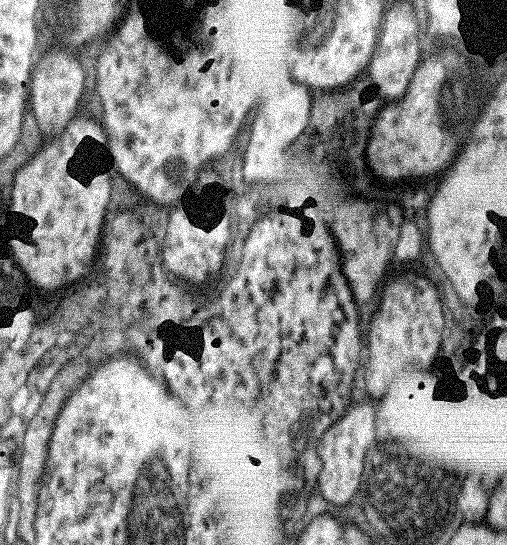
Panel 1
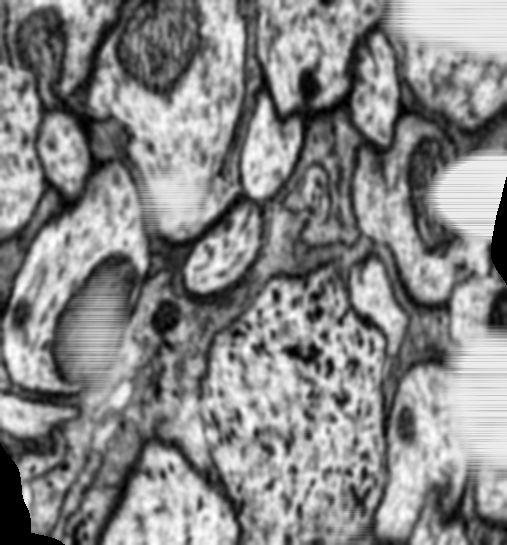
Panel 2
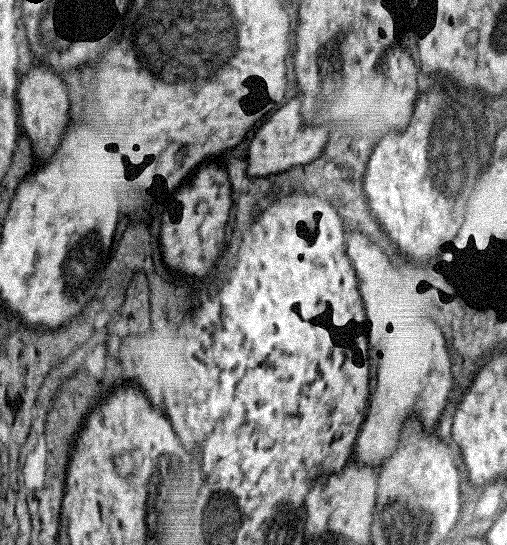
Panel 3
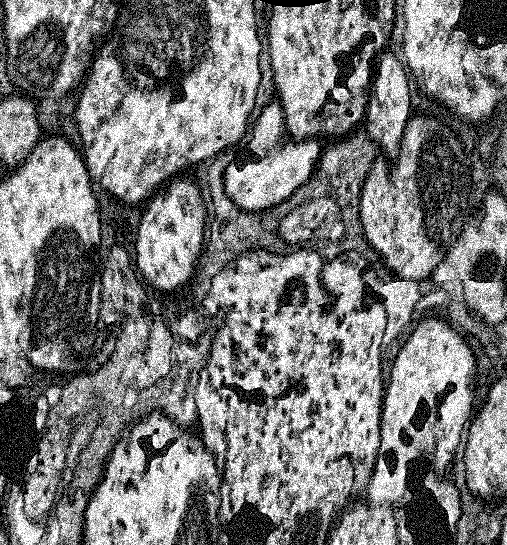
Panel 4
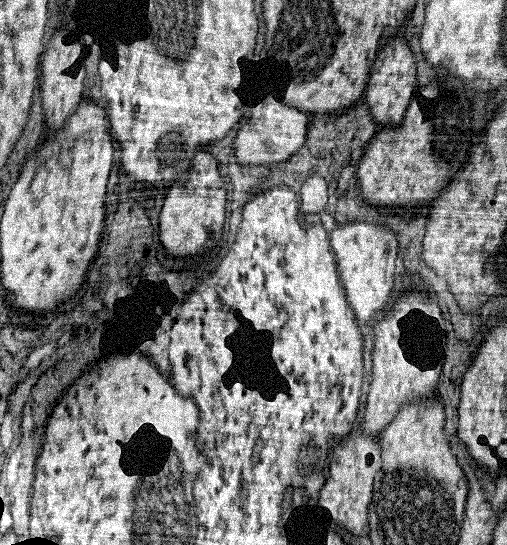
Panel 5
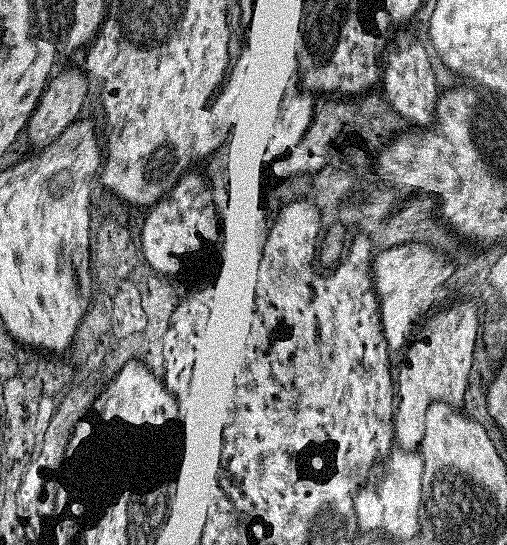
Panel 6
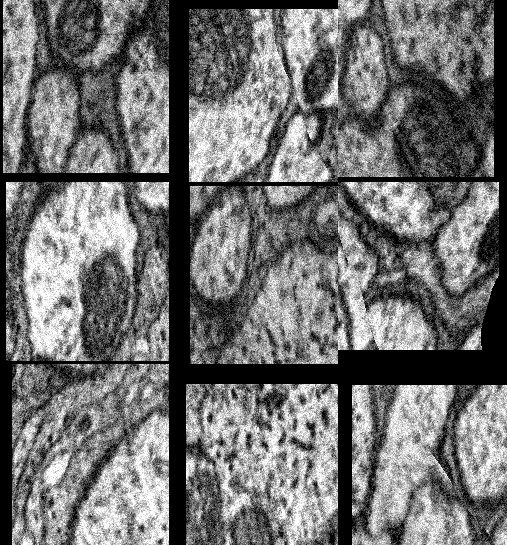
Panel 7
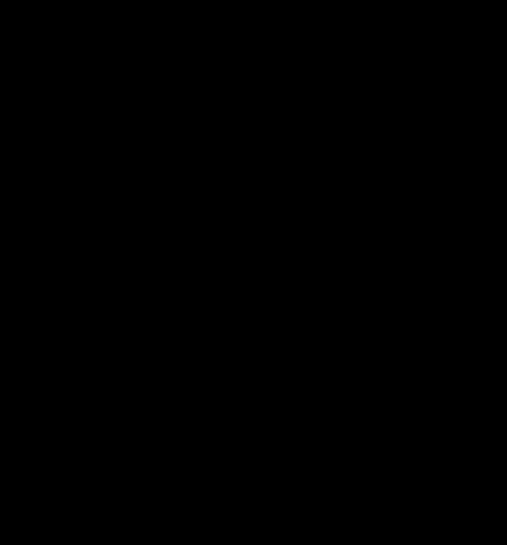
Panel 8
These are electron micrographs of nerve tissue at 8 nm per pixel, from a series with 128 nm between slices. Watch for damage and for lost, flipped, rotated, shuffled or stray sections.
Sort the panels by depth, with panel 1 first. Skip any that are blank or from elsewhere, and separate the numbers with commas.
1, 5, 6, 3, 7, 4, 2

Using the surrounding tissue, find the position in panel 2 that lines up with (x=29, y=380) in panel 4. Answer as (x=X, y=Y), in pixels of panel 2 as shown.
(x=21, y=394)

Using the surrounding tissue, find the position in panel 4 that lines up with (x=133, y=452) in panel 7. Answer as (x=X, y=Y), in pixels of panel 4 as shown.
(x=132, y=433)

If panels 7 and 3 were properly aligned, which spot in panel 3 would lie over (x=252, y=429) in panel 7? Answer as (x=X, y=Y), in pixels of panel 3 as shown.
(x=229, y=402)

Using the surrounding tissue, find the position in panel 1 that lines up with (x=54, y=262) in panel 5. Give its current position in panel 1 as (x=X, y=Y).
(x=59, y=269)

